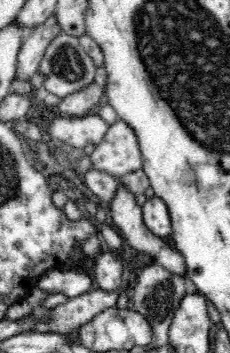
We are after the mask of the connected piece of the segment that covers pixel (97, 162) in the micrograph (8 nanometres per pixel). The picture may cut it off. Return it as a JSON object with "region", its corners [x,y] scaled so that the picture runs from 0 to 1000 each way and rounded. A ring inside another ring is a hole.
{"region":[[[522,337],[478,357],[465,385],[448,391],[448,402],[413,414],[391,450],[396,482],[448,487],[509,510],[617,479],[596,385]]]}

